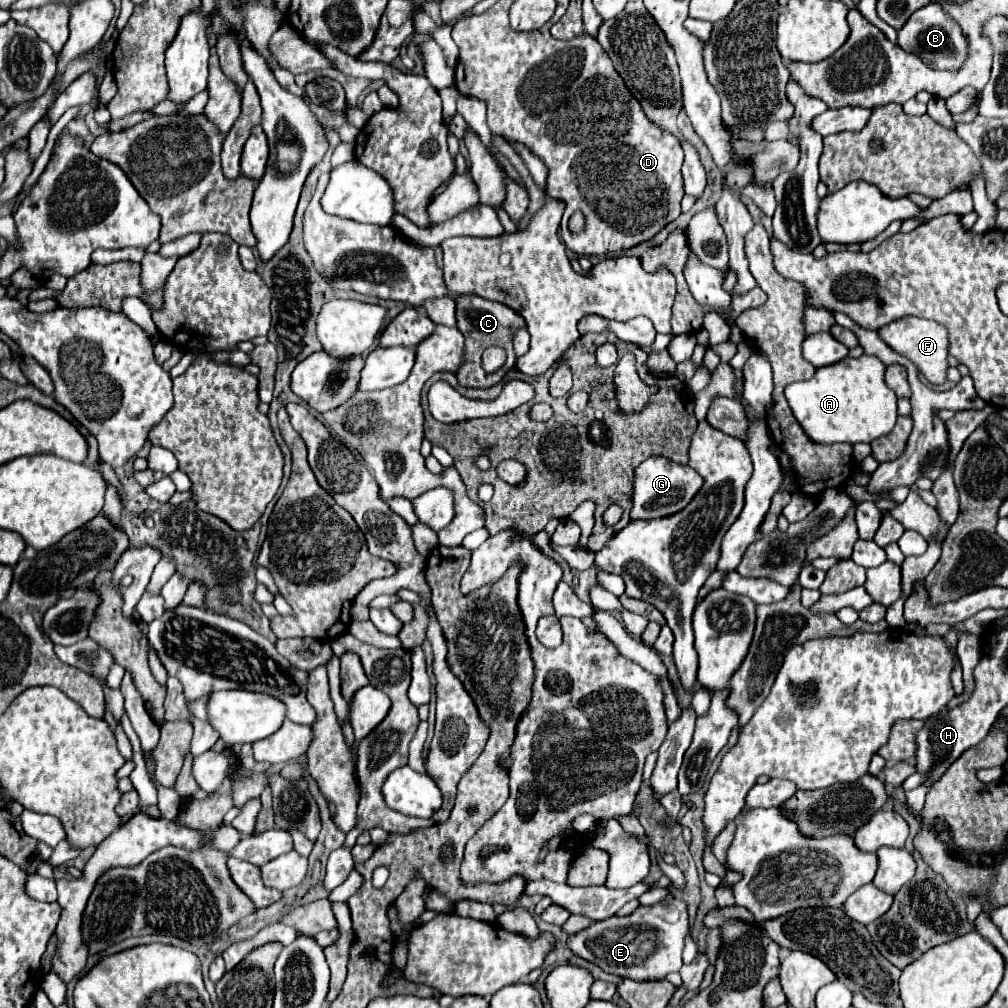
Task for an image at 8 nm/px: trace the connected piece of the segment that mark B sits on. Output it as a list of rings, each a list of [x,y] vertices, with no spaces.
[[[928,3],[908,19],[908,23],[898,31],[898,45],[908,53],[918,55],[928,67],[942,71],[958,71],[968,57],[966,35],[960,31],[960,25],[942,11],[938,3]]]

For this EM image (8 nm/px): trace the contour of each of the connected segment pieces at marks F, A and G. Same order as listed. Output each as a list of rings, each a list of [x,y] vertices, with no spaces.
[[[904,317],[898,321],[892,321],[884,325],[880,331],[880,337],[900,355],[908,357],[920,373],[932,383],[932,385],[942,385],[946,381],[946,371],[948,371],[948,331],[944,325],[920,317]]]
[[[846,357],[836,365],[820,367],[810,381],[788,385],[786,399],[804,435],[822,445],[872,443],[872,439],[888,435],[898,419],[898,397],[886,385],[884,371],[886,365],[876,357]]]
[[[664,457],[658,459],[646,459],[638,469],[634,477],[634,497],[632,497],[632,519],[660,519],[674,515],[676,511],[682,511],[690,499],[694,499],[696,491],[700,491],[704,483],[703,478],[692,467],[672,463]]]

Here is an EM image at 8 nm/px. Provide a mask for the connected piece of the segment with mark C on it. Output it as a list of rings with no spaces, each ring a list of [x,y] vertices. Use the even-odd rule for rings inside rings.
[[[460,295],[460,299],[456,301],[456,319],[458,319],[458,329],[460,329],[460,333],[462,333],[464,339],[466,339],[466,345],[464,345],[464,359],[466,359],[466,363],[464,363],[464,367],[460,369],[460,373],[456,375],[456,377],[458,377],[458,383],[460,383],[462,387],[472,387],[472,389],[488,389],[488,387],[494,387],[494,385],[500,383],[500,381],[504,379],[504,375],[506,375],[508,371],[512,371],[514,365],[516,365],[516,359],[518,359],[518,357],[516,357],[516,353],[514,353],[512,339],[514,339],[514,331],[516,331],[516,329],[526,327],[522,315],[518,315],[518,313],[512,311],[510,307],[504,307],[504,305],[496,303],[496,301],[488,301],[488,299],[476,297],[476,295]],[[492,345],[500,345],[500,347],[504,347],[506,353],[508,353],[508,359],[506,359],[506,365],[504,365],[504,375],[488,375],[488,373],[482,369],[482,353],[484,353],[488,347],[492,347]]]

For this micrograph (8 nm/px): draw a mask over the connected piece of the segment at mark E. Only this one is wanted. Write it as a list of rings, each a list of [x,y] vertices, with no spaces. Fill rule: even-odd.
[[[668,895],[662,903],[650,907],[638,907],[630,915],[612,915],[604,921],[592,923],[584,931],[572,935],[568,939],[568,947],[582,959],[596,963],[602,971],[644,981],[644,979],[664,979],[672,971],[680,971],[682,967],[682,949],[684,939],[690,931],[688,907],[682,899]],[[648,929],[656,929],[656,945],[654,951],[646,957],[646,941]]]

